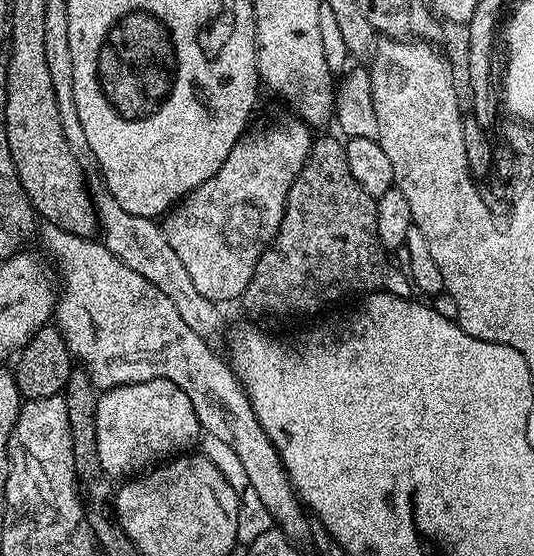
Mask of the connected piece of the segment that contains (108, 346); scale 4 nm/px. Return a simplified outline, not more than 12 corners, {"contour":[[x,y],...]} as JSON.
{"contour":[[45,223],[97,389],[174,382],[286,537],[301,501],[231,367],[99,239]]}

